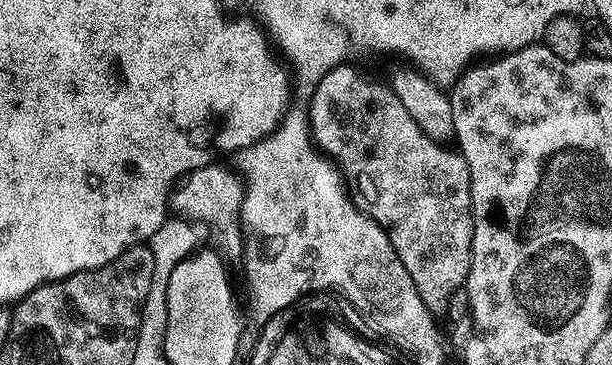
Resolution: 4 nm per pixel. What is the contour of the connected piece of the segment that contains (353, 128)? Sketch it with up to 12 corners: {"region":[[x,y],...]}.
{"region":[[338,64],[313,146],[382,227],[430,314],[466,286],[461,151]]}

